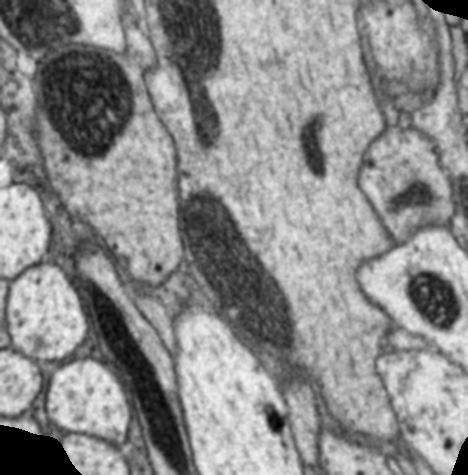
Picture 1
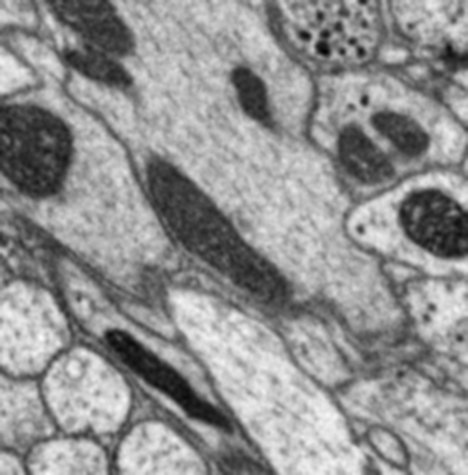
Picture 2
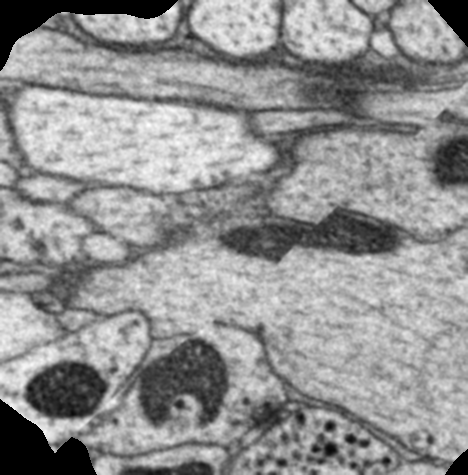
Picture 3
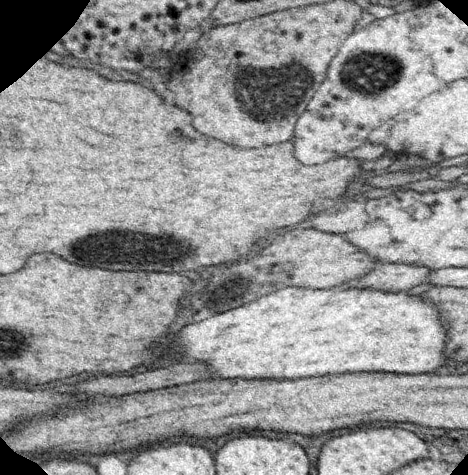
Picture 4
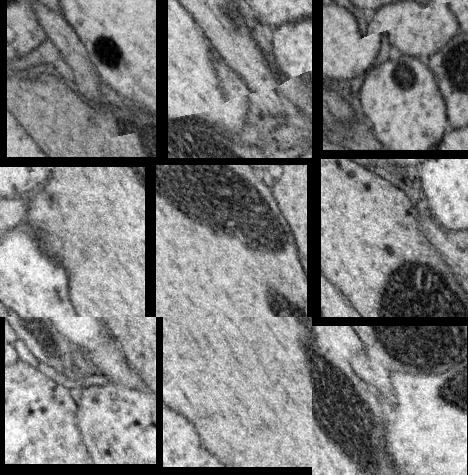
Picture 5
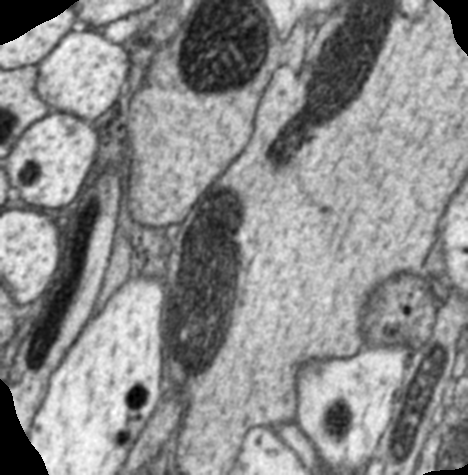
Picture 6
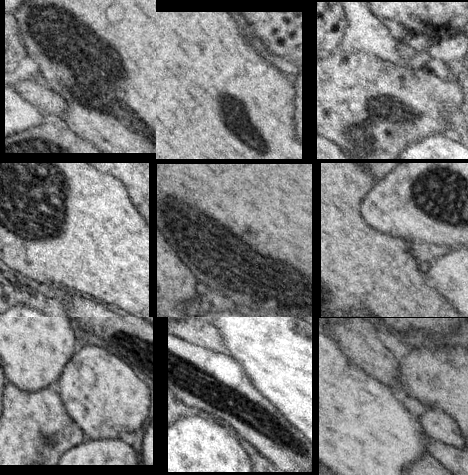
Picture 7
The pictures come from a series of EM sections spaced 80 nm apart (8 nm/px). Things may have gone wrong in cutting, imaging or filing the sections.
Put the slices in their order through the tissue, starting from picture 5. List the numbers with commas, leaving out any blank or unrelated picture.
5, 6, 1, 7, 2, 3, 4

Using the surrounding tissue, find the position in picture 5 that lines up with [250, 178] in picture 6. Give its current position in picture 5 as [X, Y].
[284, 281]

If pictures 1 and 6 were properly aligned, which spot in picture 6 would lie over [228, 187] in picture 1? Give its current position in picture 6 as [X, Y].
[264, 196]

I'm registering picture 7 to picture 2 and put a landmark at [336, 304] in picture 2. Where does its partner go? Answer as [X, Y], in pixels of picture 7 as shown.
[363, 294]

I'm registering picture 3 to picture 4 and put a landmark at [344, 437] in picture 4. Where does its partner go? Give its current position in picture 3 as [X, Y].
[146, 33]

